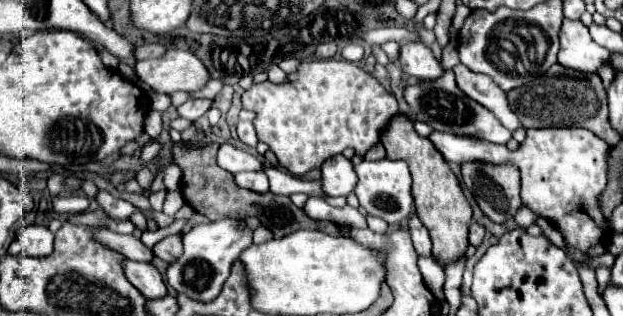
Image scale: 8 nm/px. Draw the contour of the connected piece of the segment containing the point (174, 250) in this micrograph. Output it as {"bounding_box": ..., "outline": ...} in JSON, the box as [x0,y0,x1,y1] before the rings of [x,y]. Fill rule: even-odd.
{"bounding_box":[153,234,183,264],"outline":[[[179,234],[177,236],[167,236],[159,244],[153,246],[155,256],[159,256],[161,260],[165,260],[167,264],[175,262],[181,256],[181,250],[183,250],[183,244],[181,244],[181,236]]]}

